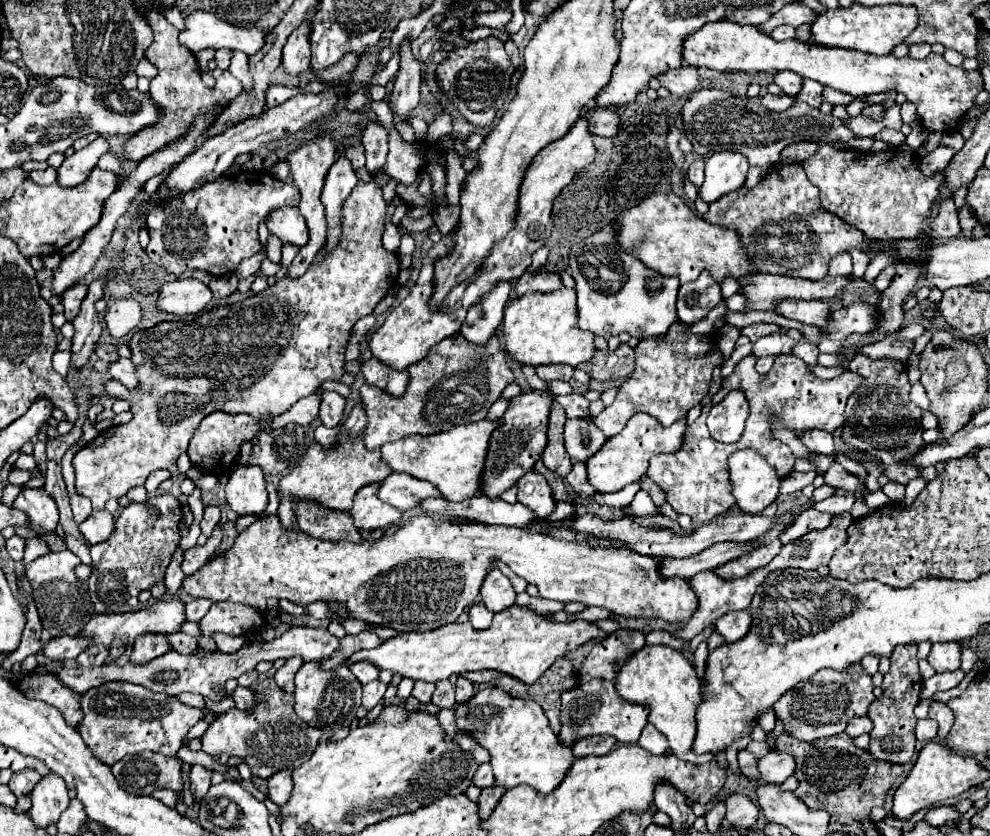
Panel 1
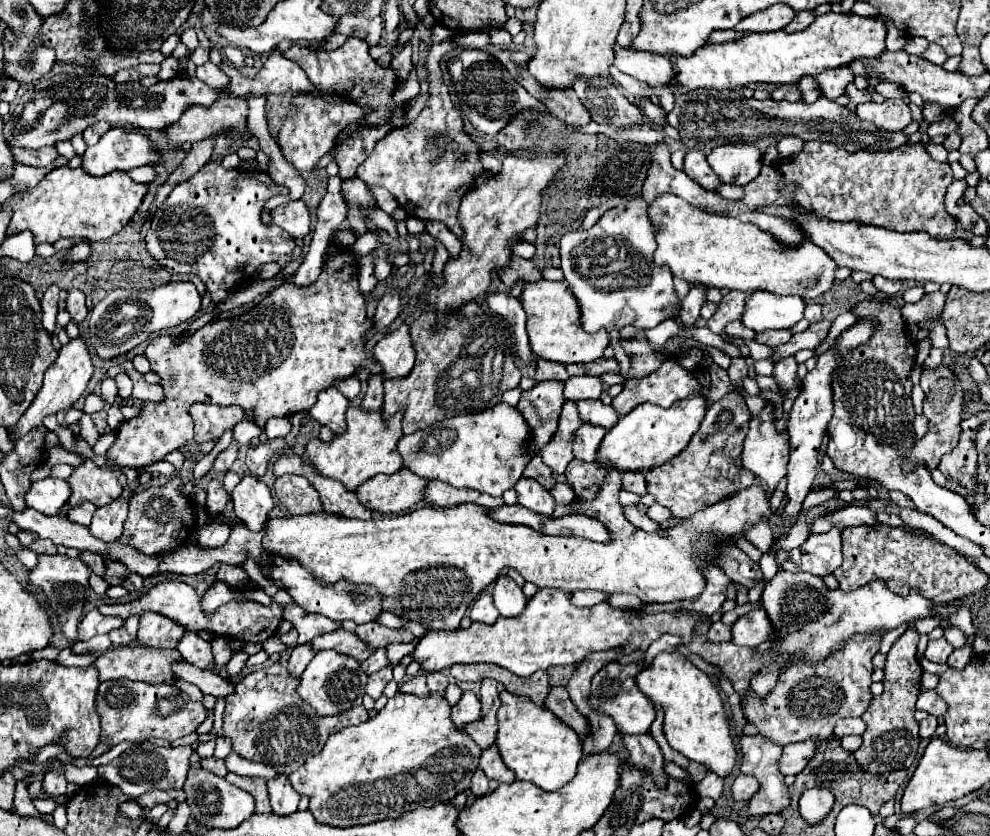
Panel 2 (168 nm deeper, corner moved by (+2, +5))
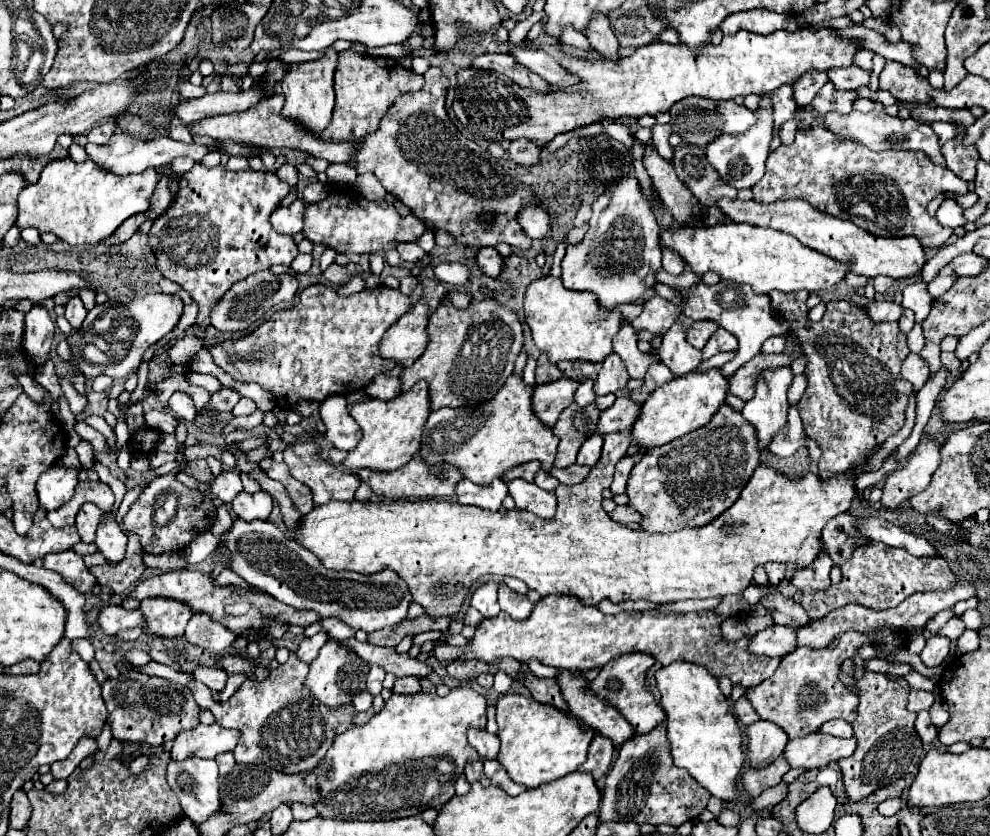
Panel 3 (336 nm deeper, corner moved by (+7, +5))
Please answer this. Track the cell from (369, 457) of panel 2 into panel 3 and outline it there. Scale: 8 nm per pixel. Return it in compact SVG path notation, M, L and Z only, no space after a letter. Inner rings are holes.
M419 382L411 390L399 394L397 398L387 400L387 402L369 398L365 402L353 404L351 416L361 426L363 438L357 444L357 448L347 454L343 468L357 472L361 468L397 470L397 468L405 466L421 446L421 436L423 436L423 428L425 428L429 412L431 412L431 402L429 402L427 382Z

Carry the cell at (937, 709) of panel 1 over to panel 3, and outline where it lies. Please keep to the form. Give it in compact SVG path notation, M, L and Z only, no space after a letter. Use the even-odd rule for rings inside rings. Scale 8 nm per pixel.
M909 690L909 696L907 696L907 710L909 712L921 712L921 710L929 710L935 702L935 696L931 692L925 692L925 690Z

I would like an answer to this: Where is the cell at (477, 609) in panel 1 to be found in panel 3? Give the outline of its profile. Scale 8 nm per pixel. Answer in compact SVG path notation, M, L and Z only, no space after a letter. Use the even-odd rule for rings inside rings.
M485 582L475 590L471 598L471 606L477 608L485 618L495 618L501 612L497 604L497 588L499 588L497 582Z

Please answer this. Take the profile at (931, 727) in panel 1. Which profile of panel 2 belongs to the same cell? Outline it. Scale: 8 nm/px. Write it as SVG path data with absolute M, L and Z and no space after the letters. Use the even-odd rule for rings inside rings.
M926 716L922 722L920 722L920 736L922 738L932 738L934 732L936 732L936 726L938 726L938 720L934 716Z

